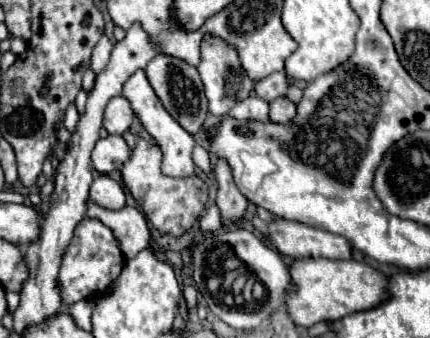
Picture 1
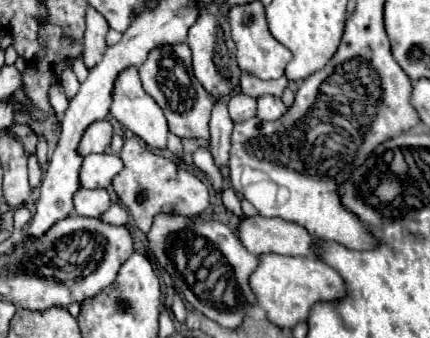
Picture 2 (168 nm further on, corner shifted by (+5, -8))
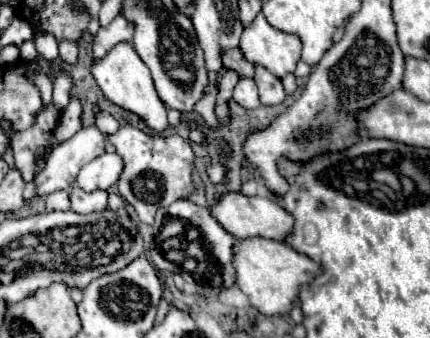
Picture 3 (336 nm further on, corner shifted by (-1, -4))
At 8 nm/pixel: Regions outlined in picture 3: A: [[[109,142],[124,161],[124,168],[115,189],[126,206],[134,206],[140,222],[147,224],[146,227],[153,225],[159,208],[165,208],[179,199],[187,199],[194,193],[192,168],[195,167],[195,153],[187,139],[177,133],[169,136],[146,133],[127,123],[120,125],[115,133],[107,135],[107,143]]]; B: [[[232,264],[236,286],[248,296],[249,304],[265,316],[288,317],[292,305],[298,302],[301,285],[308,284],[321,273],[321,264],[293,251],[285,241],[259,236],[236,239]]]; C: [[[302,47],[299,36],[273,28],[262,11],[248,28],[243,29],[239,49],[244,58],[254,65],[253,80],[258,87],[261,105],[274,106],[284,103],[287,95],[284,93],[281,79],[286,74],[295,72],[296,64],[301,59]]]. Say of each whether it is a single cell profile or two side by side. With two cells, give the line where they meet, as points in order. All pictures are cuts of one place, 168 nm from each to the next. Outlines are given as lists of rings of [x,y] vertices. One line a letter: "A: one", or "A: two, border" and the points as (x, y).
A: one
B: one
C: two, border (254, 65), (262, 65), (281, 78)

